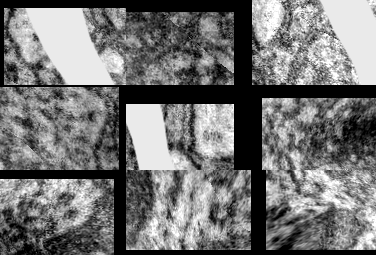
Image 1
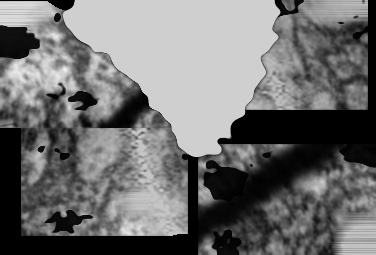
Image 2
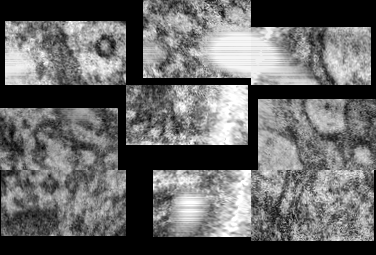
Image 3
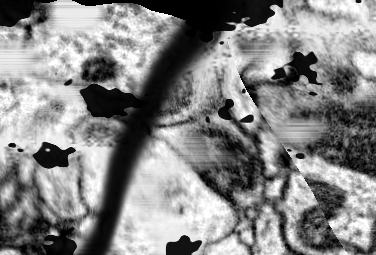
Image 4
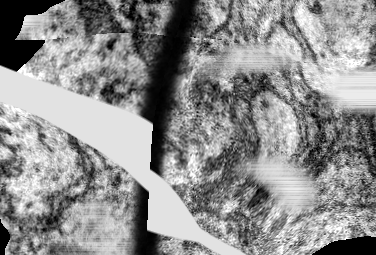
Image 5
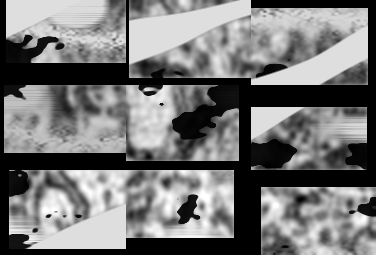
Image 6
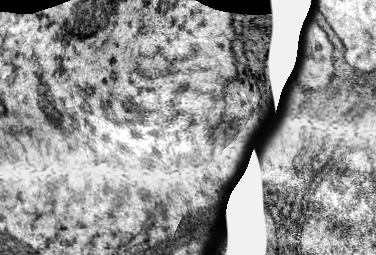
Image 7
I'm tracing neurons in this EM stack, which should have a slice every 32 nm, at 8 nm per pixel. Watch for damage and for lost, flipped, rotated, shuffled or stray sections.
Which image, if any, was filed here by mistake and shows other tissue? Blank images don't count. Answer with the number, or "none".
4

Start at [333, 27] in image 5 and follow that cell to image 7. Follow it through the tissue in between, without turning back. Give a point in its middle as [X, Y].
[367, 13]

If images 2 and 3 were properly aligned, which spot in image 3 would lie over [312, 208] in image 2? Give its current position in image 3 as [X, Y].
[113, 202]

